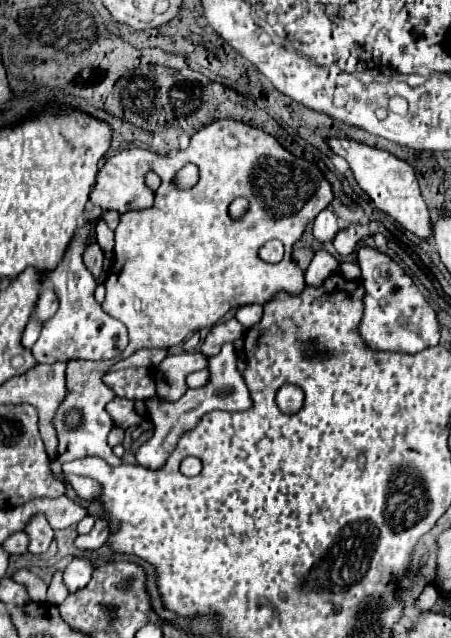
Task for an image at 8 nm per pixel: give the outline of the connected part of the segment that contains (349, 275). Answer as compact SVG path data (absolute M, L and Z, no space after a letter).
M343 262L339 264L339 273L350 281L358 281L360 279L360 267L353 262Z

